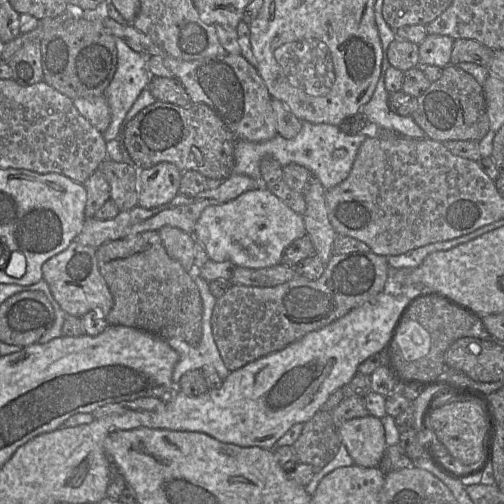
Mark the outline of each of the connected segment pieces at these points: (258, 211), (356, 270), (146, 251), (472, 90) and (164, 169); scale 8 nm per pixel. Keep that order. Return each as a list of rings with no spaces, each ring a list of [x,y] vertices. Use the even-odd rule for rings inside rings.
[[[264,186],[244,192],[229,202],[207,207],[198,219],[194,237],[203,245],[210,260],[230,261],[236,267],[268,268],[282,263],[284,250],[296,239],[306,234],[303,216],[294,212]]]
[[[372,251],[333,254],[320,278],[308,280],[296,277],[272,287],[232,285],[217,299],[212,313],[211,325],[214,341],[220,356],[229,371],[235,371],[246,364],[287,347],[309,332],[319,330],[351,310],[373,300],[384,291],[390,267],[387,257]]]
[[[147,231],[104,243],[96,249],[96,258],[99,271],[114,298],[113,308],[104,316],[109,325],[138,328],[163,339],[179,338],[194,347],[200,344],[203,301],[193,273],[186,271],[167,254],[157,231]]]
[[[449,64],[443,68],[441,78],[432,82],[417,101],[417,107],[411,116],[423,129],[427,138],[440,142],[449,140],[479,142],[490,130],[483,86],[458,65]]]
[[[162,162],[138,171],[138,205],[153,209],[171,202],[178,194],[182,172],[172,163]]]

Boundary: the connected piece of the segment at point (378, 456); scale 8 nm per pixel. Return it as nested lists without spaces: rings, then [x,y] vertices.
[[[367,415],[337,422],[341,443],[345,445],[354,464],[378,467],[386,452],[385,429],[380,418]]]

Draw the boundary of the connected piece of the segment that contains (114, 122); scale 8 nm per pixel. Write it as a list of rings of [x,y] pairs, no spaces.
[[[115,37],[118,55],[117,69],[104,92],[111,111],[111,122],[103,133],[106,142],[120,138],[121,125],[143,89],[148,87],[151,74],[148,56],[131,49],[121,38]]]

